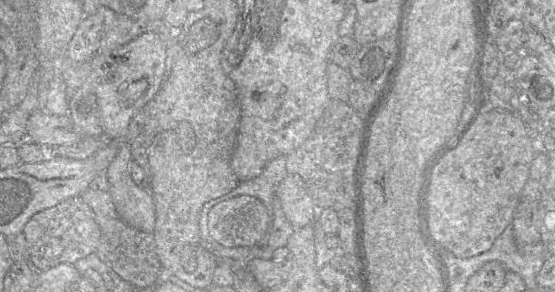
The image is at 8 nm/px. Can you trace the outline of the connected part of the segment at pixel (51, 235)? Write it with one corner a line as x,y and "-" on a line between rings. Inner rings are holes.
79,196
35,214
24,226
29,263
39,271
46,271
61,263
74,264
95,252
100,241
100,228
89,206

